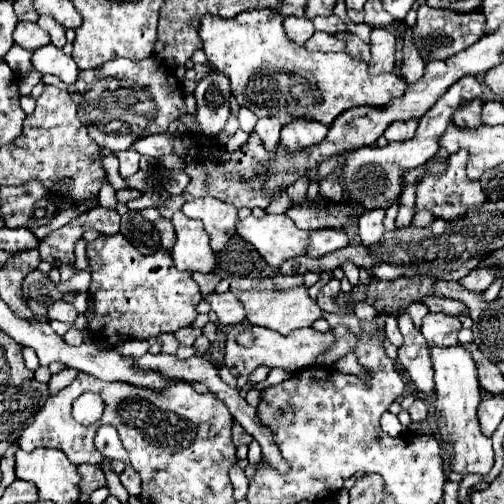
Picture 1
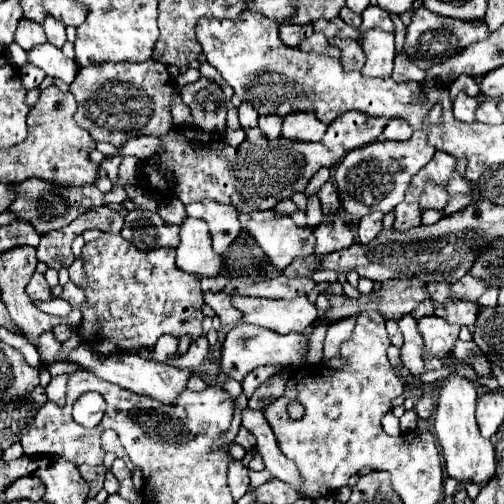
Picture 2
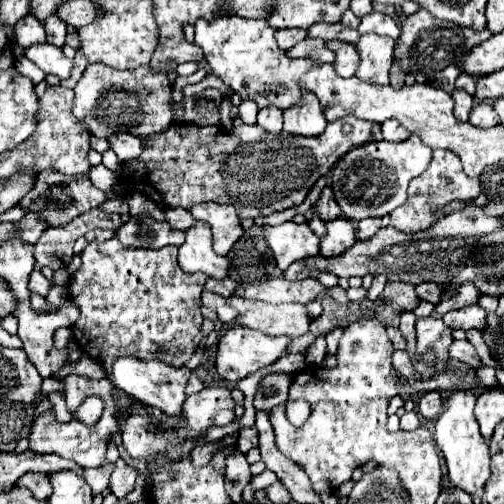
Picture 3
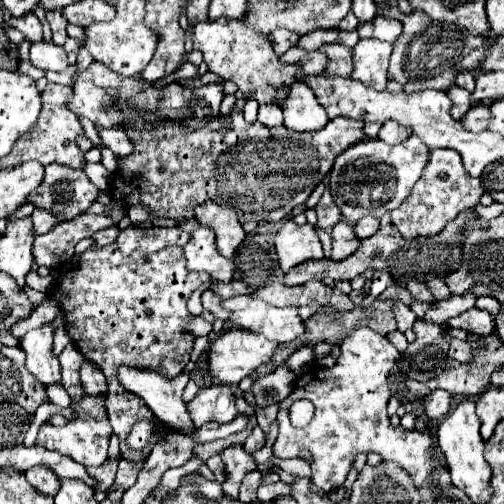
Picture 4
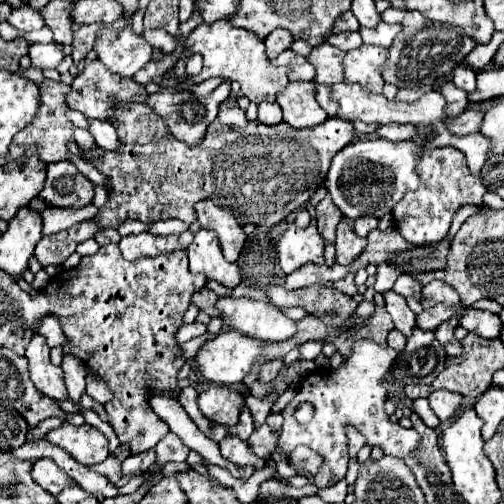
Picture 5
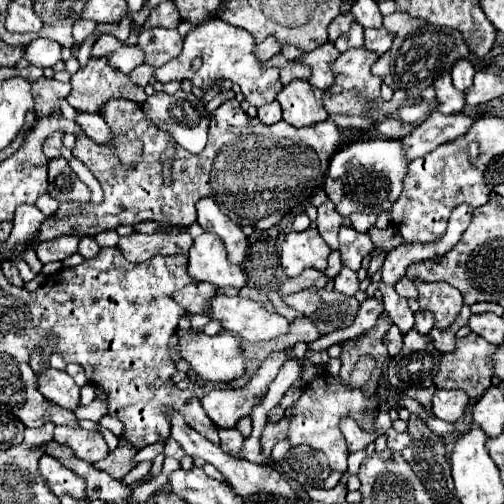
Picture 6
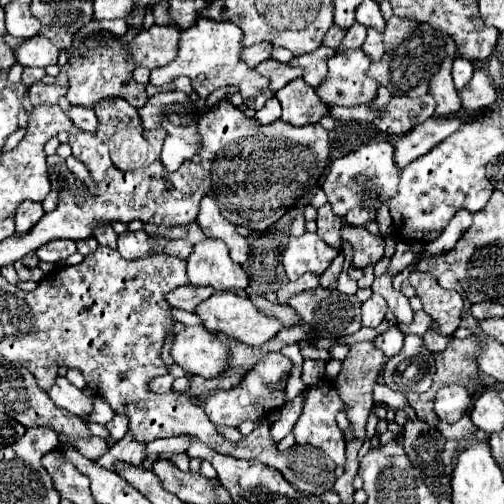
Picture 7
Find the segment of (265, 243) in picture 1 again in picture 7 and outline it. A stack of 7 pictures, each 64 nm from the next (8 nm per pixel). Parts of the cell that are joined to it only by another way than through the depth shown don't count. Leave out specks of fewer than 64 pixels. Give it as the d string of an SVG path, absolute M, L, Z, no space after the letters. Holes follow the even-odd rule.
M306 232L300 238L290 238L282 254L282 264L286 276L290 280L296 280L304 272L322 274L330 266L336 254L338 252L328 244L324 244L324 240L320 240L316 232Z

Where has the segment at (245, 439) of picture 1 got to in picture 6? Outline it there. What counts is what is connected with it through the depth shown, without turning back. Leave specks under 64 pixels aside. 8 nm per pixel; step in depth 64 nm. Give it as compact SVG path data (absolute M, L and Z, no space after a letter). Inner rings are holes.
M284 416L278 424L266 424L266 428L264 428L264 432L262 432L262 438L260 438L264 456L270 456L272 446L274 446L278 440L284 440L286 430L288 430L288 418L286 418L286 416Z

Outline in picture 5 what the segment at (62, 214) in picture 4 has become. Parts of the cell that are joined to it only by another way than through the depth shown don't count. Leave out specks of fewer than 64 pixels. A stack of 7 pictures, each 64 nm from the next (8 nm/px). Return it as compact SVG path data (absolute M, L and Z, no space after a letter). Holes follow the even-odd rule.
M50 162L44 190L36 196L50 208L84 208L94 200L94 184L72 162Z

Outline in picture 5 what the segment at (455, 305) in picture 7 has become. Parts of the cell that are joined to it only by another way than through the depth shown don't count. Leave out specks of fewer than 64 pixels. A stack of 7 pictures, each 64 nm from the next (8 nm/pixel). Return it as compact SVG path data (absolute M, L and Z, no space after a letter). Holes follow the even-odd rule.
M432 280L430 284L426 284L422 288L422 292L424 292L424 300L422 300L424 308L432 308L438 302L442 302L442 304L456 304L460 300L458 294L452 292L452 288L446 282L442 282L442 280Z

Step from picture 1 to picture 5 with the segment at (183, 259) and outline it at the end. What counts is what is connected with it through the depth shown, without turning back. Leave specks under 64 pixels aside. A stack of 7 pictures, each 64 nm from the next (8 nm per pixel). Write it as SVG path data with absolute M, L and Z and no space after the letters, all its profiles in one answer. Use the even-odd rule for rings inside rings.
M200 228L194 234L192 244L188 246L188 260L190 260L190 272L204 272L206 278L220 282L226 288L234 288L240 284L240 272L238 266L224 260L216 232Z

